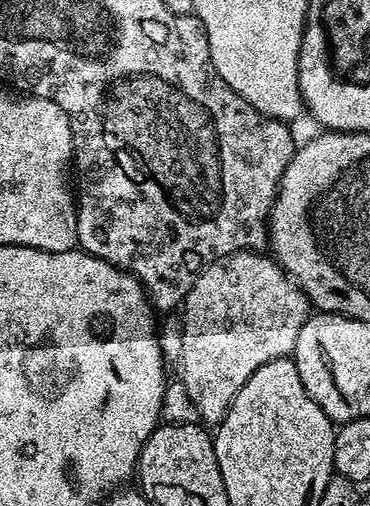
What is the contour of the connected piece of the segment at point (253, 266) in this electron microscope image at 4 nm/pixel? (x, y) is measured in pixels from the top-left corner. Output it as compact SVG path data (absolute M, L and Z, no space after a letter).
M261 251L232 253L229 257L208 265L199 275L199 279L195 279L191 291L185 296L184 309L179 380L183 387L187 387L191 403L195 403L198 418L209 427L220 425L243 383L247 383L247 379L251 379L251 375L255 375L255 371L263 367L263 363L271 363L275 359L292 354L299 339L299 331L311 316L309 298L300 285L272 256L264 257Z

